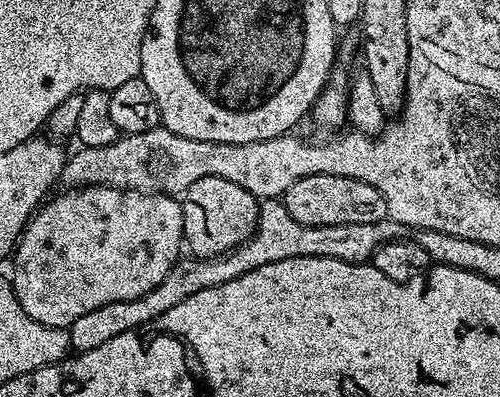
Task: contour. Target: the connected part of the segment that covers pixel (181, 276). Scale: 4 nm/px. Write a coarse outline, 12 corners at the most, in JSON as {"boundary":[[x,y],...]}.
{"boundary":[[265,199],[247,242],[179,257],[152,292],[84,312],[71,351],[100,348],[204,288],[304,256],[369,263],[407,226],[305,226]]}

